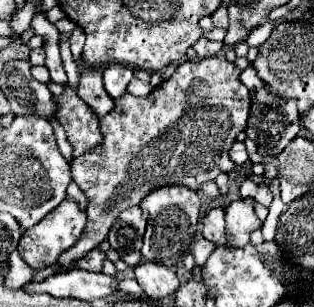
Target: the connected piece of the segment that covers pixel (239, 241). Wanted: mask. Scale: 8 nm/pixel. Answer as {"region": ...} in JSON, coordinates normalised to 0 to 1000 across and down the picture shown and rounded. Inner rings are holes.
{"region":[[[774,645],[755,658],[736,658],[717,684],[717,717],[723,717],[723,769],[729,795],[742,808],[768,808],[793,788],[793,762],[818,743],[831,743],[825,710],[812,704],[806,678],[806,645]]]}

